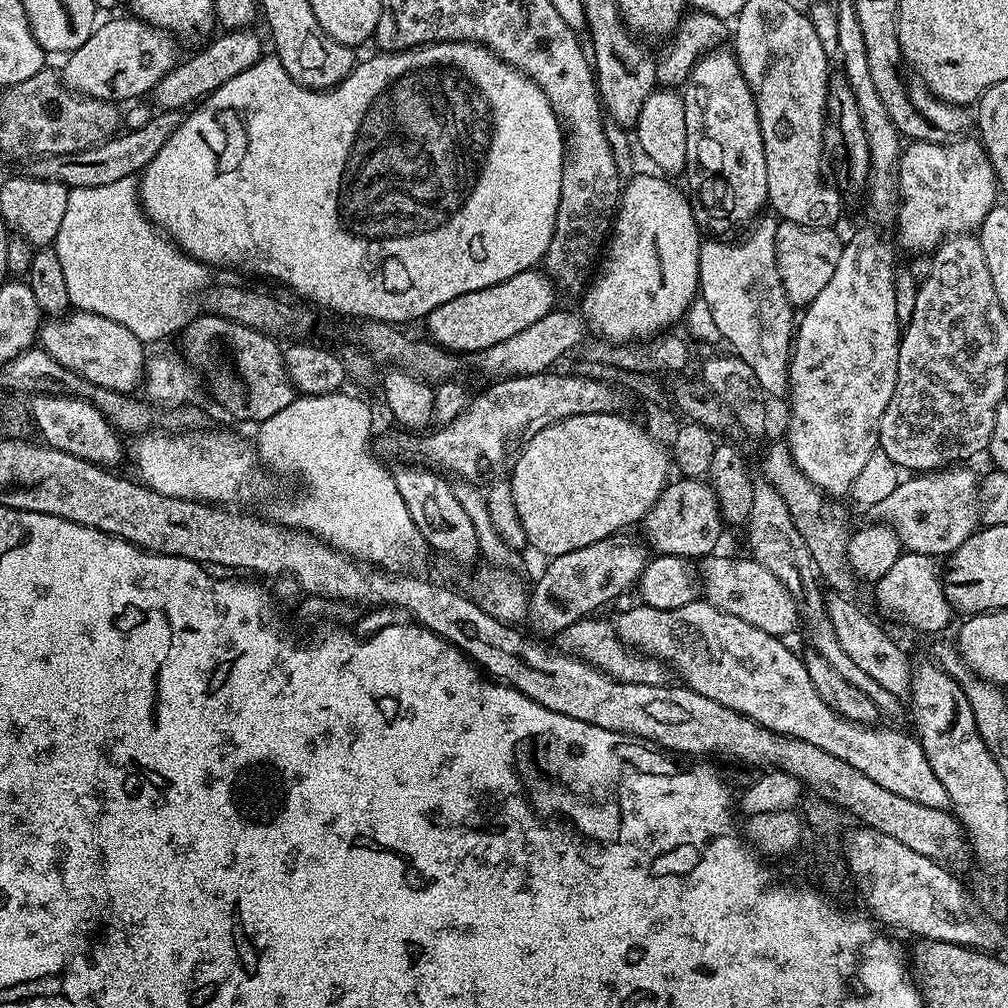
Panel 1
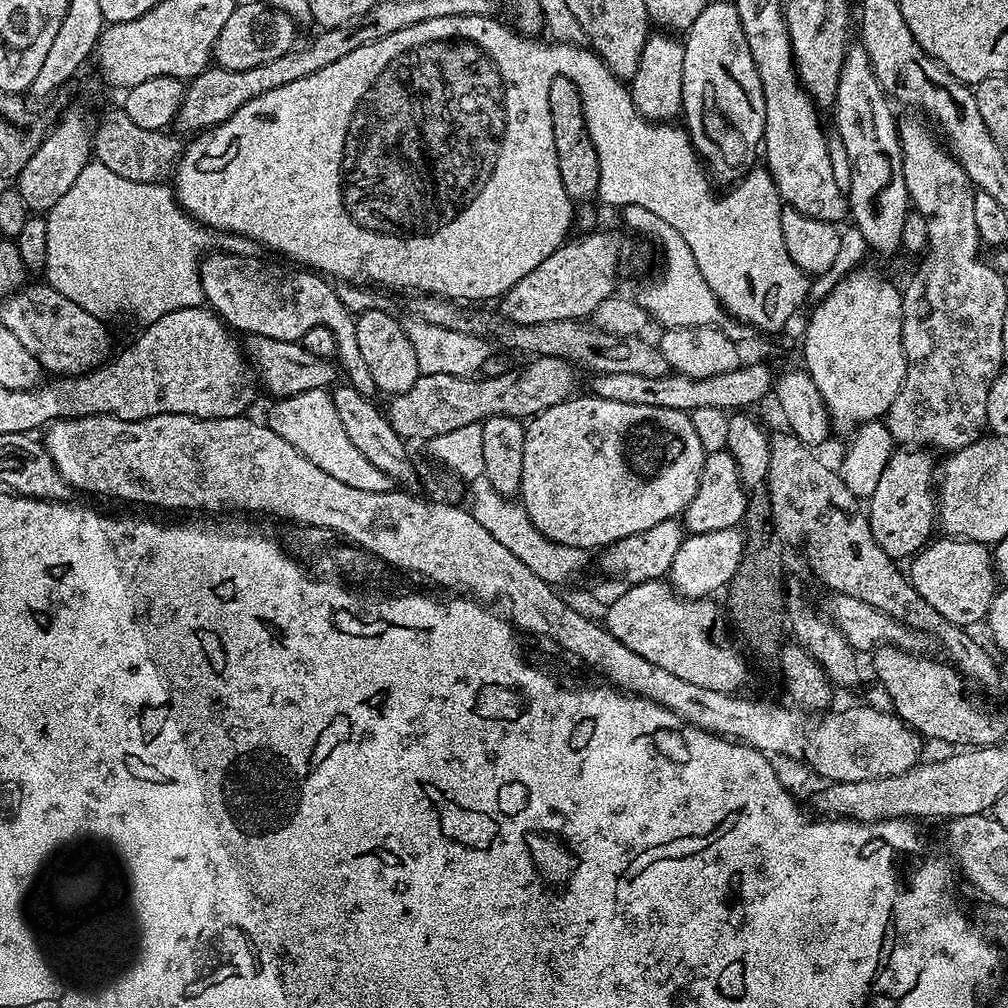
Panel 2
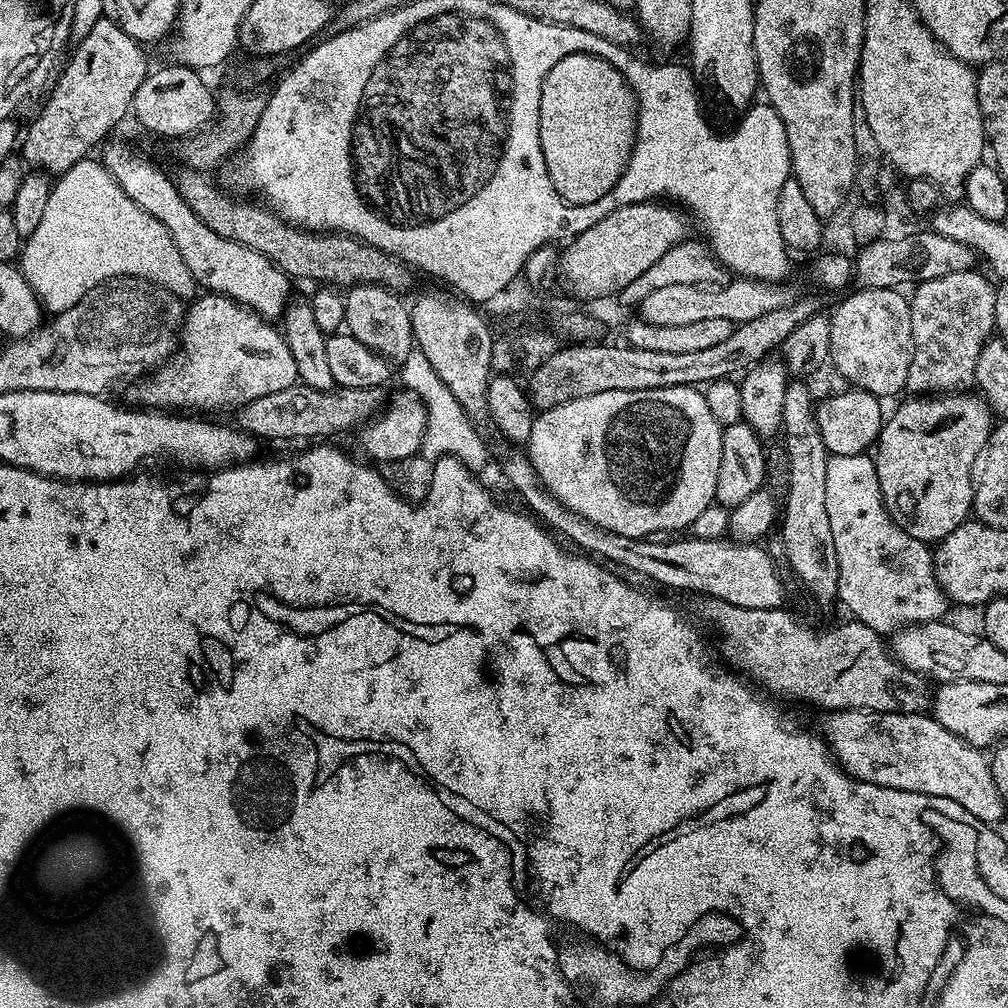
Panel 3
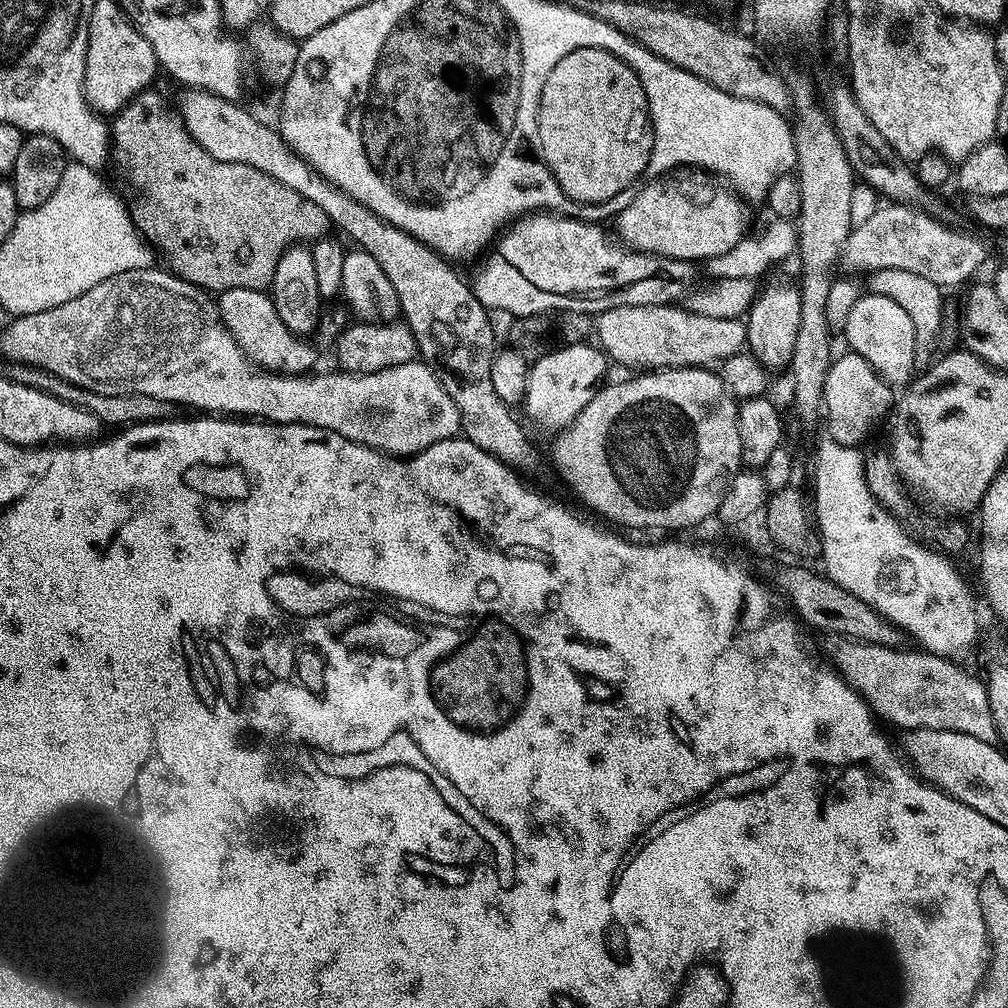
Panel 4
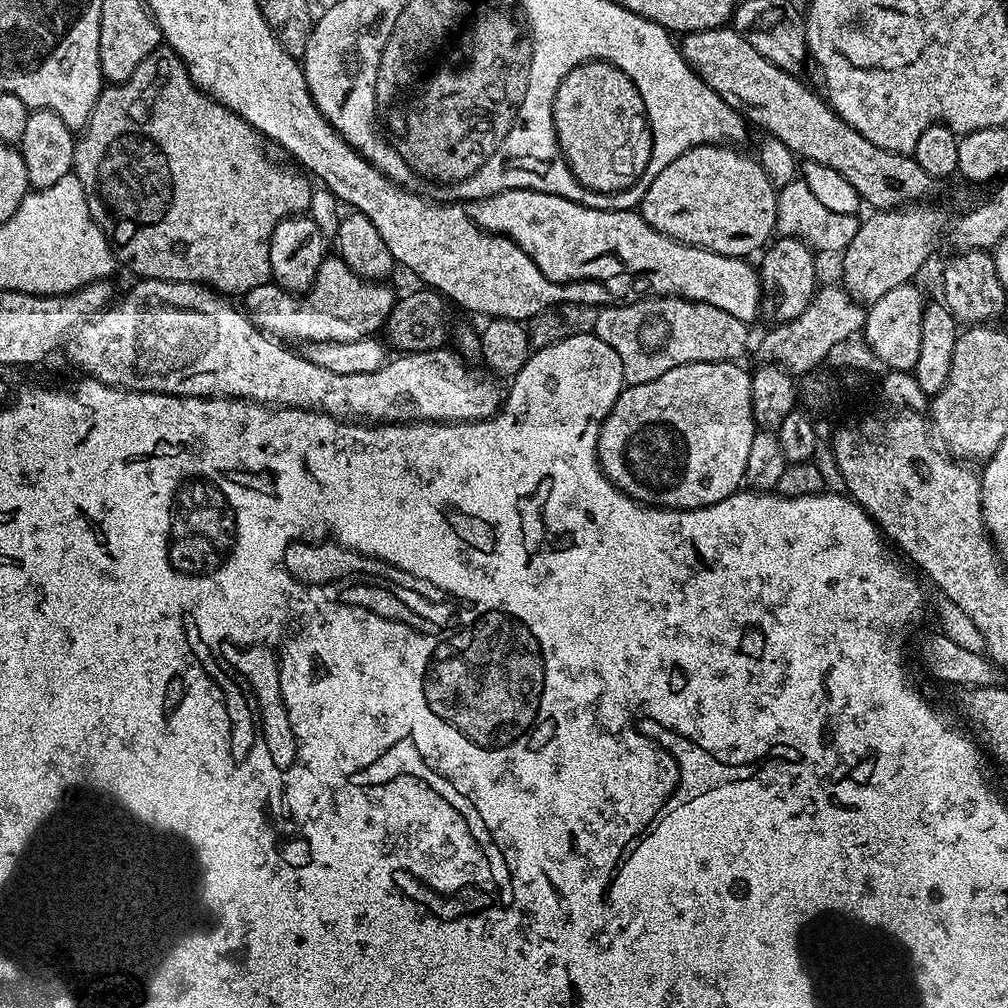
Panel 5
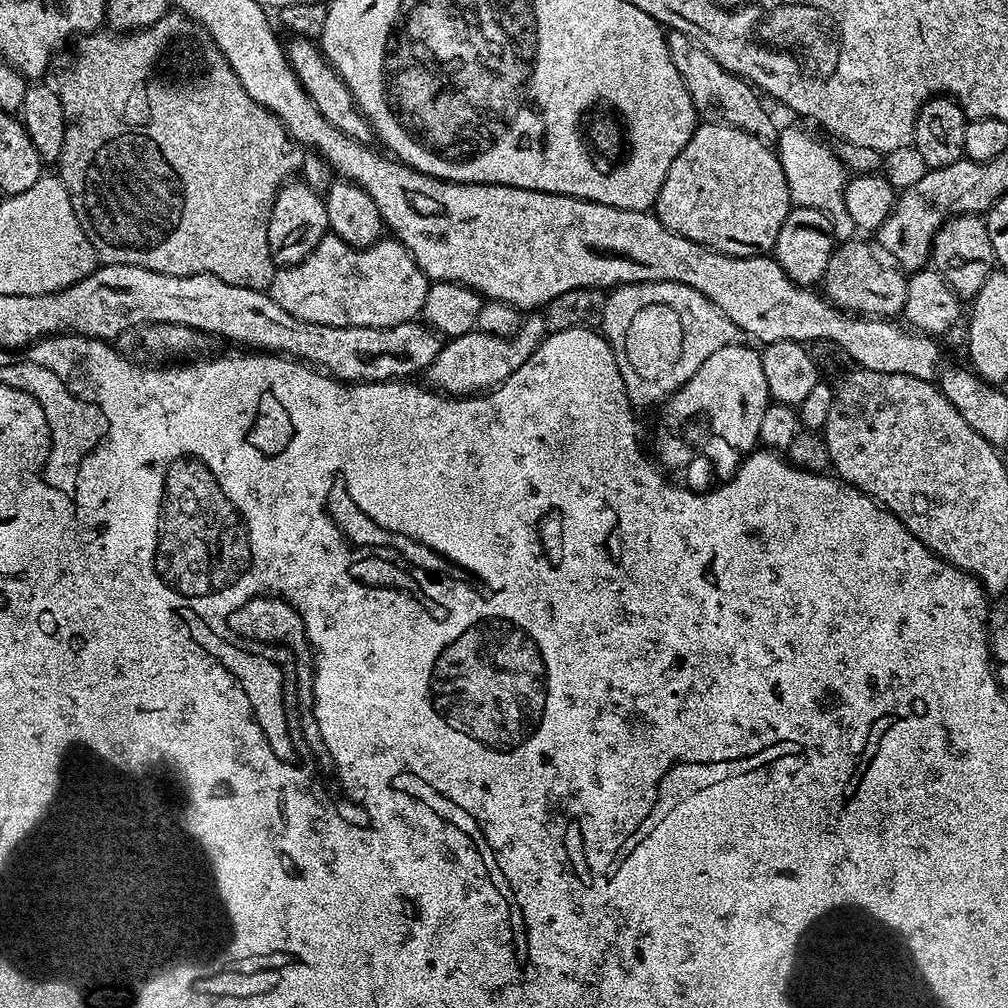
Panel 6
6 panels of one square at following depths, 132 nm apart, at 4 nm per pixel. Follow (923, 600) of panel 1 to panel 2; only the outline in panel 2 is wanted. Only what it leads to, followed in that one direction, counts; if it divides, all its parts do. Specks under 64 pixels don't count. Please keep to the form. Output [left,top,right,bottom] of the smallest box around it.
[906,538,998,629]

